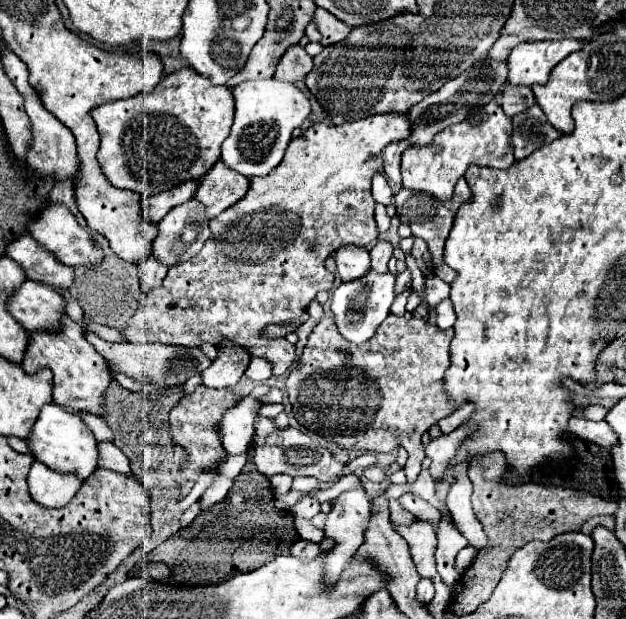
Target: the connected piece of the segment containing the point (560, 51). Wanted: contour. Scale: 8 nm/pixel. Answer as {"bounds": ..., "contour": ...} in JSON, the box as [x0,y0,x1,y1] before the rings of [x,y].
{"bounds":[507,39,589,87],"contour":[[[563,39],[563,41],[537,41],[529,45],[517,45],[513,53],[507,59],[509,75],[507,83],[517,87],[533,87],[533,85],[545,85],[549,79],[551,69],[563,61],[573,51],[583,49],[589,43]]]}

